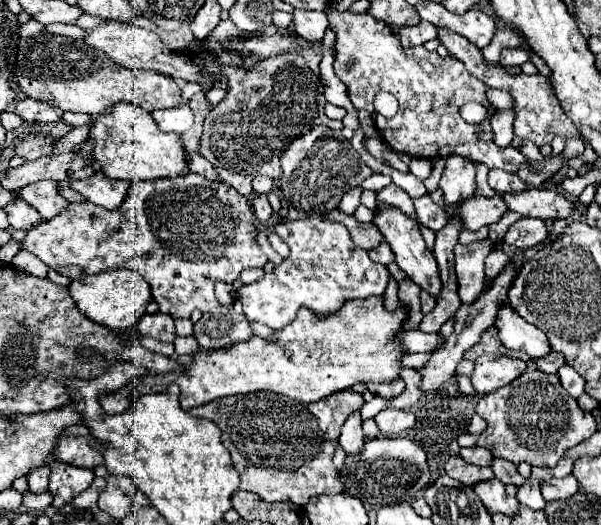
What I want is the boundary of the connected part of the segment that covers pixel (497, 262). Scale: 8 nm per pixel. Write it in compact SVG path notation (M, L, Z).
M495 249L487 259L485 259L485 267L487 267L487 279L491 279L491 277L497 277L503 269L505 269L505 265L511 261L511 257L505 253L505 251L501 251L501 249Z

